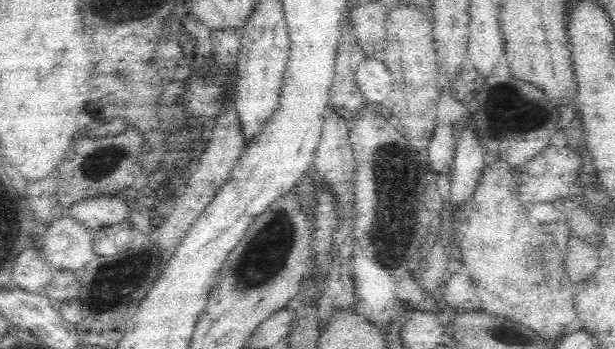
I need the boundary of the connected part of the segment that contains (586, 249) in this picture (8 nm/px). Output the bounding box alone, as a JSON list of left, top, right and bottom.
[564,239,599,287]

